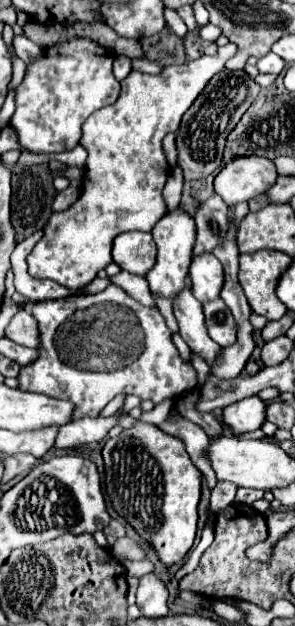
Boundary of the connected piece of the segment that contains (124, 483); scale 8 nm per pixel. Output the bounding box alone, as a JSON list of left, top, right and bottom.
[103,422,201,568]

